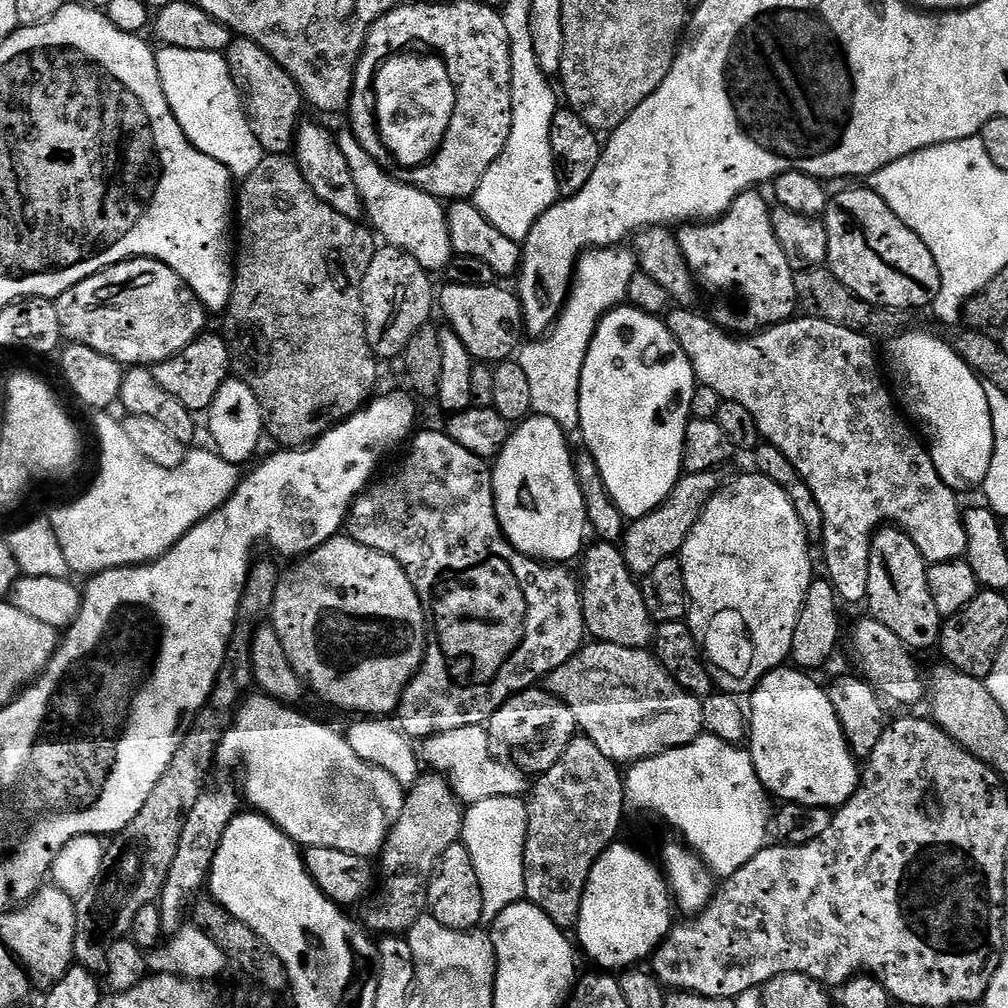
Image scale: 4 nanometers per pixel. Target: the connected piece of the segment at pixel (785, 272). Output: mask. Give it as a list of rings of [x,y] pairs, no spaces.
[[[756,190],[743,192],[719,220],[688,222],[676,232],[676,240],[693,277],[703,291],[705,288],[713,296],[710,319],[725,332],[741,338],[793,319],[798,312],[796,273],[792,271],[790,262],[786,262],[782,246],[778,246],[778,238],[772,225],[772,208],[758,193]]]

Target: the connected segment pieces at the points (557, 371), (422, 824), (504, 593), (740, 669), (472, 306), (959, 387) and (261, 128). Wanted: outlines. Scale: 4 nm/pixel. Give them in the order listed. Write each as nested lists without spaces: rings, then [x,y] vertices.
[[[631,247],[589,248],[576,261],[568,301],[564,303],[560,317],[545,335],[528,342],[532,344],[525,343],[519,349],[518,363],[530,385],[532,412],[558,422],[566,434],[576,434],[580,430],[582,366],[586,362],[596,327],[606,313],[627,301],[630,278],[634,278],[636,271],[636,253]]]
[[[424,774],[407,789],[404,809],[379,853],[378,861],[384,867],[384,893],[380,896],[380,912],[368,912],[363,923],[373,933],[404,934],[412,923],[425,915],[428,907],[428,883],[436,869],[438,858],[461,839],[464,813],[460,799],[453,794],[443,776]]]
[[[417,431],[411,437],[410,443],[407,445],[408,453],[405,454],[400,469],[390,473],[385,480],[377,479],[369,484],[356,497],[346,521],[346,532],[352,539],[357,540],[362,546],[370,546],[374,550],[394,558],[400,563],[402,570],[408,575],[418,594],[420,604],[426,613],[427,623],[430,625],[426,632],[424,660],[416,675],[412,677],[412,681],[404,687],[404,693],[400,695],[400,707],[394,713],[400,731],[409,738],[433,736],[442,734],[446,730],[462,730],[462,726],[487,725],[488,719],[509,698],[517,696],[520,692],[529,691],[533,686],[539,685],[536,684],[539,680],[541,683],[554,670],[558,670],[558,666],[570,662],[570,658],[580,651],[586,640],[583,603],[576,602],[572,608],[572,636],[568,636],[566,629],[556,625],[560,620],[560,616],[556,612],[560,612],[564,608],[563,574],[551,572],[548,569],[551,567],[545,566],[535,558],[525,556],[523,552],[513,548],[511,542],[504,537],[504,531],[501,530],[496,517],[496,495],[492,489],[492,468],[482,458],[470,454],[470,450],[466,450],[466,446],[458,446],[458,442],[454,442],[454,438],[450,438],[447,431],[419,432]]]
[[[751,474],[752,476],[740,476],[733,484],[725,483],[716,495],[710,498],[710,502],[700,512],[698,522],[690,530],[690,534],[684,539],[684,545],[680,547],[678,559],[682,566],[682,574],[686,582],[686,590],[688,591],[688,614],[686,623],[692,637],[696,639],[696,643],[700,645],[700,651],[707,663],[713,669],[729,668],[732,671],[732,677],[729,678],[727,687],[732,690],[736,688],[751,689],[754,680],[744,676],[744,672],[756,672],[757,677],[765,676],[767,672],[781,667],[791,657],[792,643],[794,642],[794,626],[798,622],[798,614],[804,605],[806,598],[806,590],[810,590],[814,573],[812,573],[812,556],[808,553],[810,541],[804,532],[802,522],[798,522],[798,514],[794,514],[794,506],[790,506],[790,498],[786,498],[786,494],[782,494],[782,489],[774,486],[774,482],[770,482],[770,478],[759,474]]]
[[[445,283],[443,287],[438,292],[439,315],[441,312],[448,319],[445,320],[447,327],[458,334],[458,338],[462,338],[462,346],[470,350],[473,361],[503,362],[521,347],[526,336],[524,312],[520,308],[520,297],[515,291],[507,292],[496,284],[458,286]]]
[[[905,330],[887,341],[886,368],[892,371],[891,383],[896,383],[904,395],[899,397],[899,407],[924,427],[922,436],[942,482],[957,494],[979,489],[990,474],[994,454],[992,415],[984,381],[966,366],[947,339],[912,331]]]
[[[243,38],[233,39],[226,59],[232,80],[244,101],[250,130],[254,130],[254,138],[258,138],[258,146],[262,146],[269,156],[291,153],[296,143],[296,130],[302,123],[300,107],[306,104],[294,78],[290,78],[290,74],[286,74],[286,70],[262,50],[262,46]]]

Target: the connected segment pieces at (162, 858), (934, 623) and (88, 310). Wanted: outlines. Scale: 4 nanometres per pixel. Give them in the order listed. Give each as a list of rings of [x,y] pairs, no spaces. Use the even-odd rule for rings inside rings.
[[[257,559],[248,572],[244,591],[240,593],[237,622],[211,698],[191,721],[192,729],[183,733],[180,749],[174,754],[166,774],[162,774],[158,786],[154,786],[150,798],[146,798],[146,806],[138,810],[134,822],[111,837],[104,850],[102,870],[98,870],[98,878],[94,878],[94,886],[76,900],[74,960],[89,972],[100,974],[107,969],[108,946],[131,933],[139,910],[153,903],[164,888],[166,874],[170,874],[170,862],[174,862],[174,853],[178,850],[178,838],[182,838],[186,814],[190,814],[194,802],[198,802],[200,793],[205,791],[204,778],[208,767],[214,764],[216,748],[228,731],[238,705],[245,699],[247,688],[251,689],[254,684],[250,646],[256,629],[269,619],[282,575],[282,568],[275,564],[275,559],[272,560]]]
[[[881,526],[872,535],[870,546],[870,582],[866,608],[869,608],[871,619],[882,622],[882,626],[894,630],[898,638],[908,648],[935,649],[940,643],[942,618],[934,598],[930,598],[928,585],[929,563],[914,546],[914,542],[895,526]]]
[[[147,258],[111,264],[63,292],[54,303],[61,333],[71,343],[90,346],[90,350],[98,350],[98,354],[106,354],[106,358],[114,358],[122,366],[155,366],[162,363],[166,358],[186,350],[190,342],[204,335],[204,323],[210,319],[203,302],[189,290],[181,276],[161,260]]]

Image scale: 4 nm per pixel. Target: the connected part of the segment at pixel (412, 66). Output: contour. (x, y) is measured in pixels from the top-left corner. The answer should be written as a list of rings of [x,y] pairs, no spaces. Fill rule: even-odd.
[[[409,40],[400,50],[384,58],[374,66],[376,81],[372,84],[372,92],[376,95],[376,113],[374,119],[380,127],[380,137],[384,143],[387,155],[393,156],[404,170],[419,168],[427,164],[433,154],[440,149],[444,141],[446,130],[456,120],[458,105],[456,91],[452,80],[452,64],[448,64],[447,57],[440,52],[440,48],[424,40]]]

